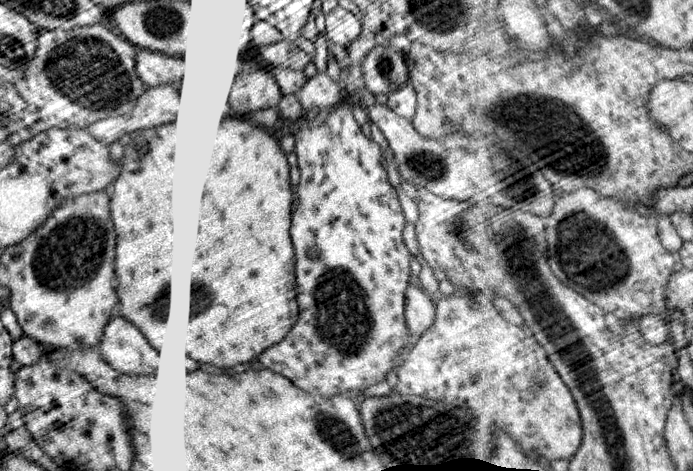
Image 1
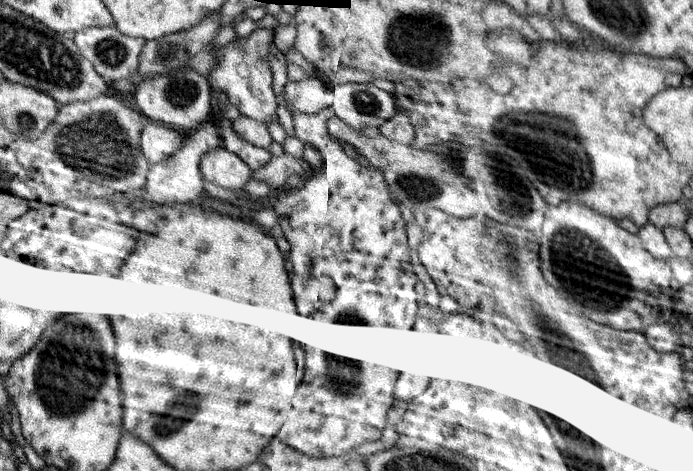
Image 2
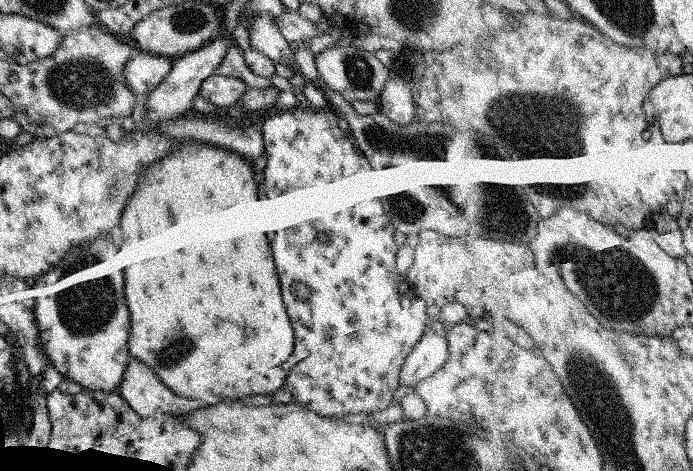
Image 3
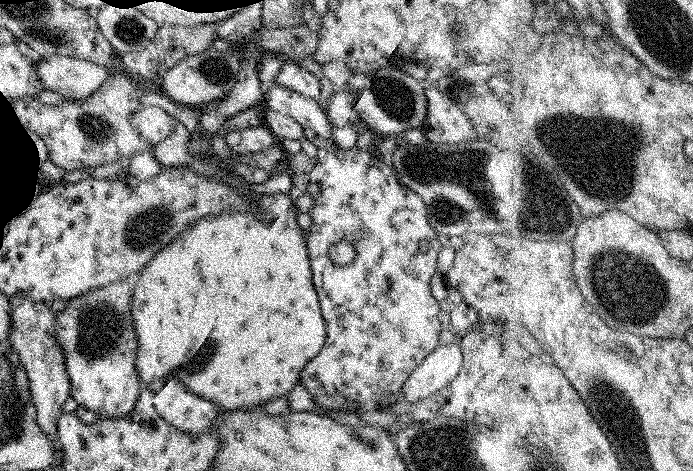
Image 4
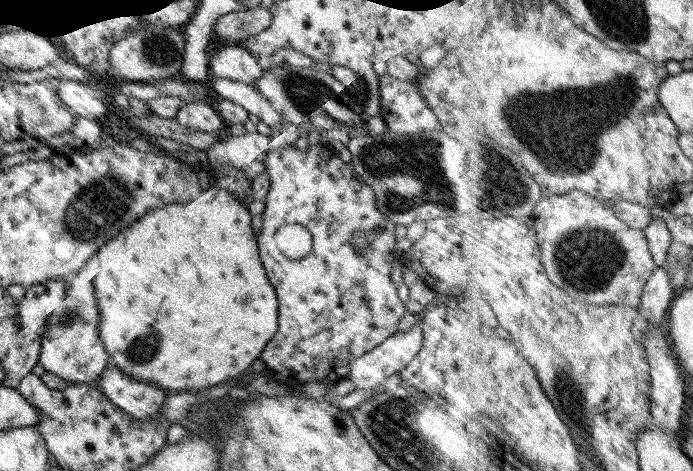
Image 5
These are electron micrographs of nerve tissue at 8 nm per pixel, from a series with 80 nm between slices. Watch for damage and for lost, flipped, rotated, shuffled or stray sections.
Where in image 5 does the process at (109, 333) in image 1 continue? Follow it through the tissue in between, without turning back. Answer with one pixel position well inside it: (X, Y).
(142, 400)

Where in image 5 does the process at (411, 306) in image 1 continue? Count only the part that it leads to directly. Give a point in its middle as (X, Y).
(370, 370)

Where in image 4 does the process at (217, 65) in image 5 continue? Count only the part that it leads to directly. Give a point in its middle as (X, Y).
(292, 77)

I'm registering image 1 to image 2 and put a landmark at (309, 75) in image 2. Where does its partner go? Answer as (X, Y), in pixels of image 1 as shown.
(342, 5)

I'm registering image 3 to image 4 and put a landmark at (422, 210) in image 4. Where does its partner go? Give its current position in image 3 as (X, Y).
(379, 212)

